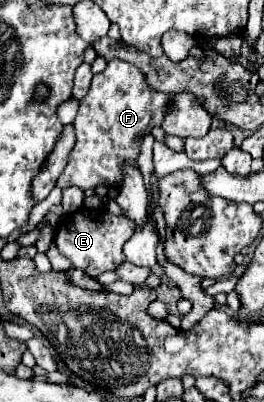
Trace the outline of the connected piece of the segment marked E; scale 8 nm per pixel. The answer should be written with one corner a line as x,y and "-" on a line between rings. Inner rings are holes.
79,210
77,214
67,218
65,230
59,232
55,244
59,252
75,264
75,268
81,268
91,278
97,278
107,270
117,270
125,262
123,244
133,236
133,228
135,224
131,220
125,220
125,216
111,216
99,210

